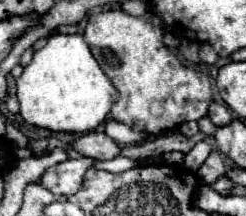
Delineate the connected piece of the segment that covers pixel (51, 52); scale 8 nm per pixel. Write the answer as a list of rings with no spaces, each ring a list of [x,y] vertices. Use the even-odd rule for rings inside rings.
[[[75,33],[75,35],[51,35],[47,45],[35,51],[31,63],[25,65],[23,75],[17,79],[17,99],[21,103],[21,117],[29,125],[43,127],[49,131],[87,133],[107,119],[111,105],[119,99],[119,93],[109,81],[109,77],[103,73],[99,63],[95,61],[95,57],[91,55],[85,39],[79,33]]]

